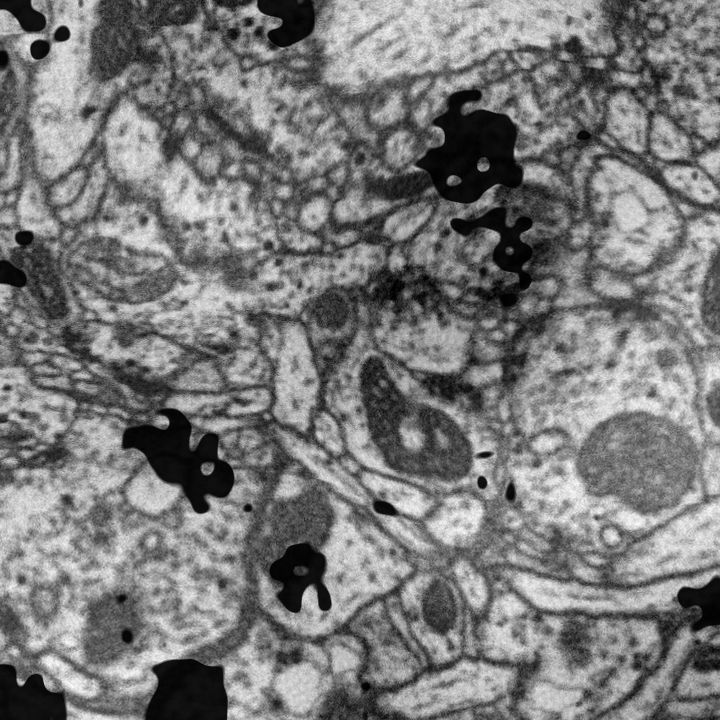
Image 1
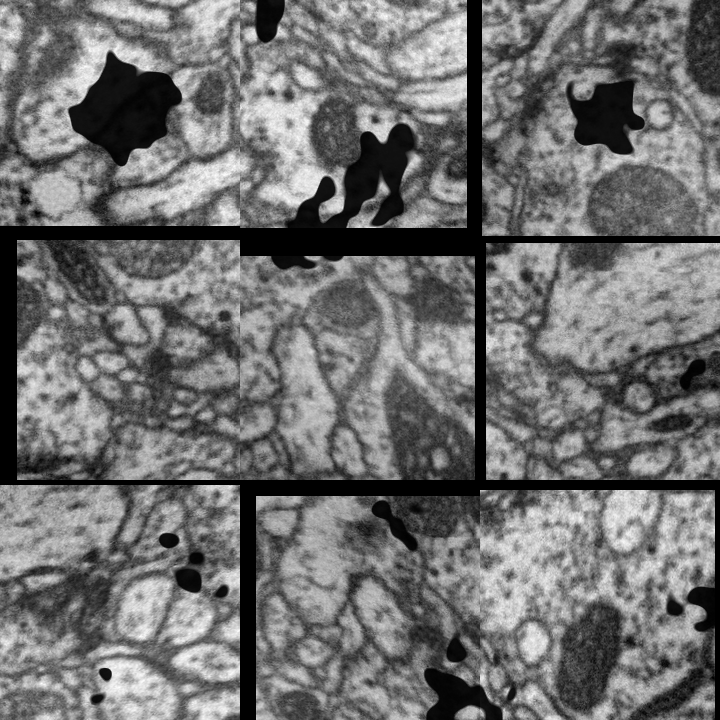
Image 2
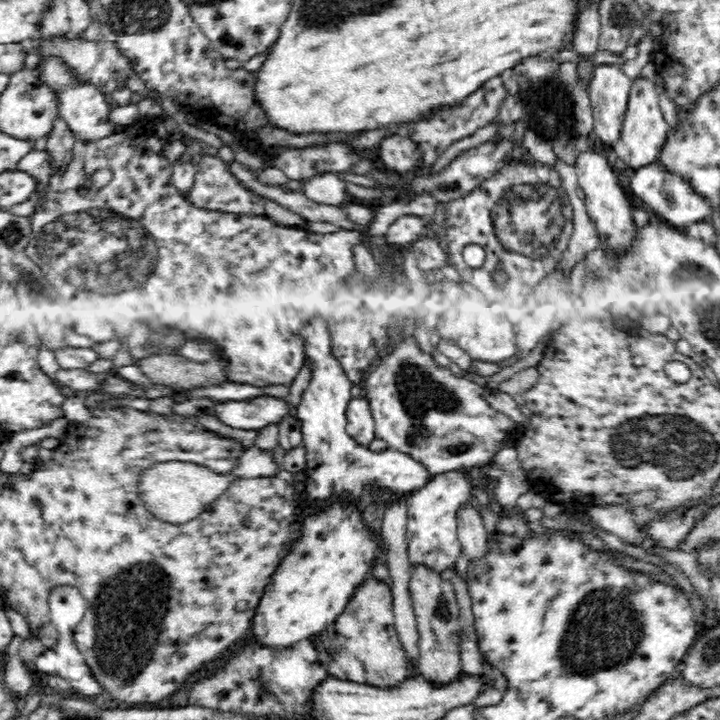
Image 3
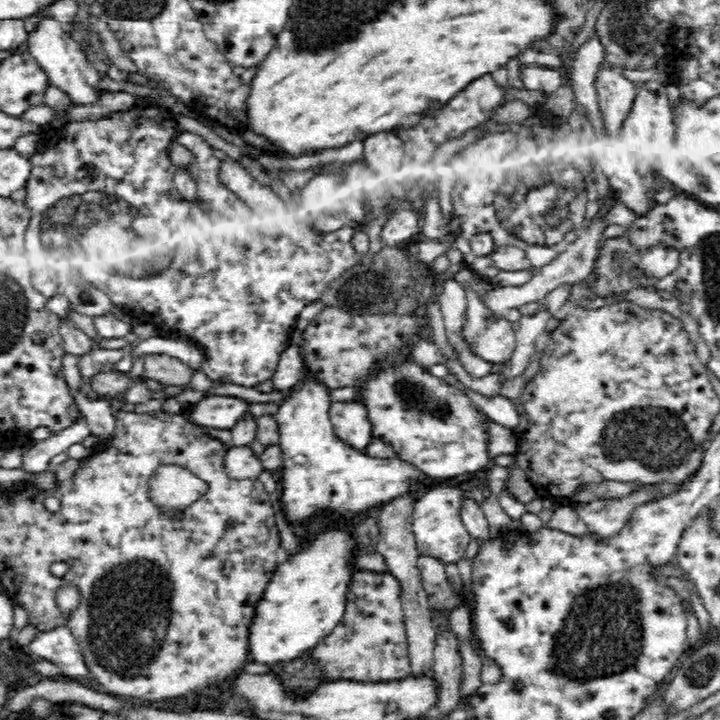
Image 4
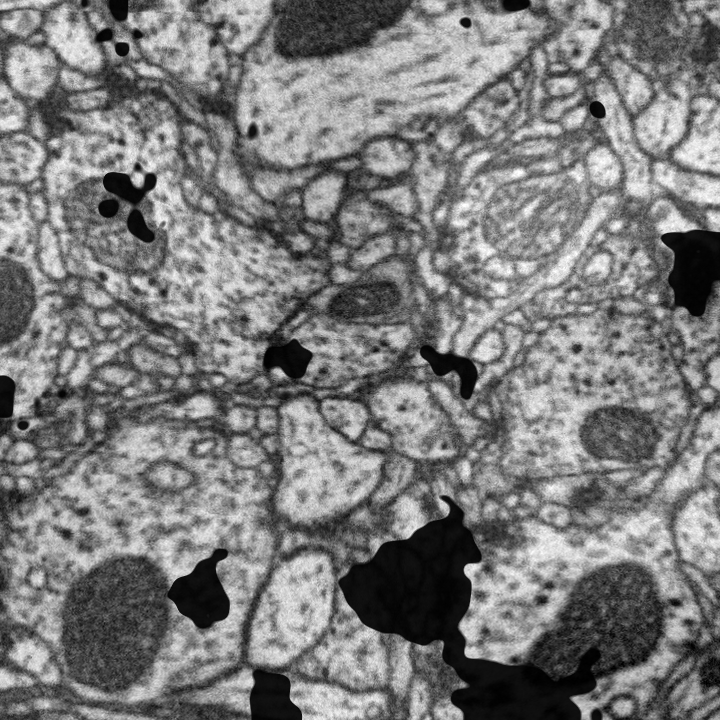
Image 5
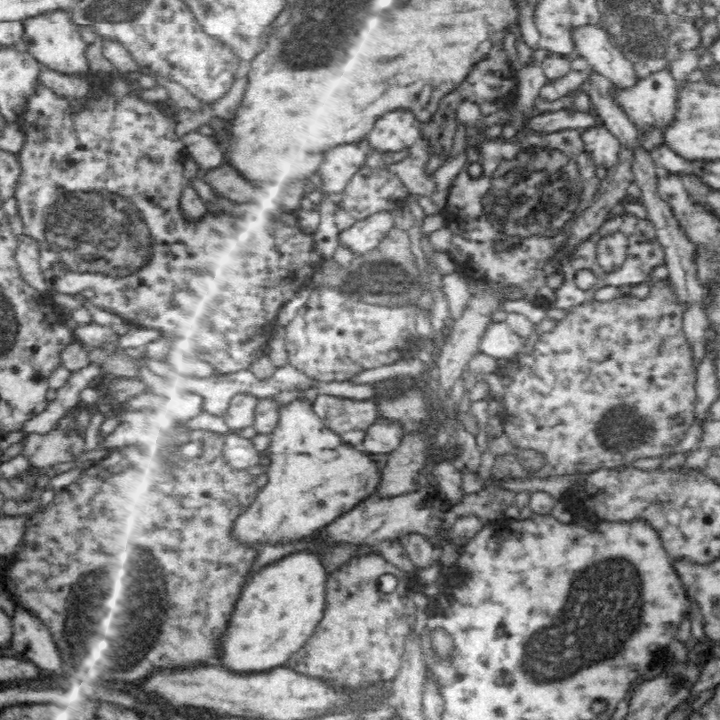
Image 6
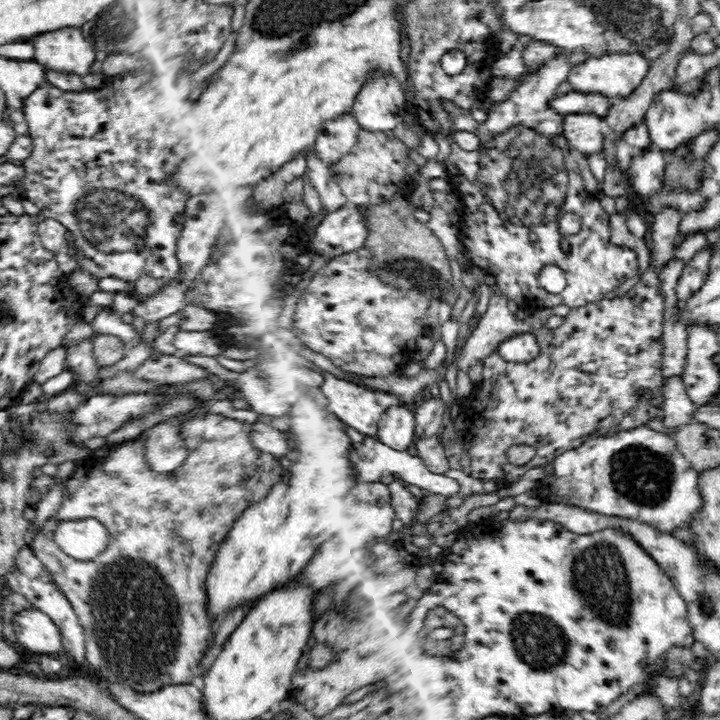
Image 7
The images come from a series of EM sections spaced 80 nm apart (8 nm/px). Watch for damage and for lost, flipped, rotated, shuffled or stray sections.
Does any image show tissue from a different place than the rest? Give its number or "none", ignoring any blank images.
none

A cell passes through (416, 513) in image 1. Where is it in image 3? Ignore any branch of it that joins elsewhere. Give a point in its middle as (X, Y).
(333, 466)

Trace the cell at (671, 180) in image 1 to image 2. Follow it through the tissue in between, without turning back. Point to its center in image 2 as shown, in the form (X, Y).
(215, 660)

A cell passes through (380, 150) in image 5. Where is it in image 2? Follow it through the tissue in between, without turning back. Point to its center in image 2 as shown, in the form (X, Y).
(639, 395)

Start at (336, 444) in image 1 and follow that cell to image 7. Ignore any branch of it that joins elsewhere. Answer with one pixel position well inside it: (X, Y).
(359, 409)

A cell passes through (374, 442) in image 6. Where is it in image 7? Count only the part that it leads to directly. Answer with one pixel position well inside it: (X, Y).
(397, 429)

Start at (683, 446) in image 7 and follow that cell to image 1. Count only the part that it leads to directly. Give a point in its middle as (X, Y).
(718, 478)

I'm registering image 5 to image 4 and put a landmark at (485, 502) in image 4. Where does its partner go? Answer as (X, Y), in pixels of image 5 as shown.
(463, 497)

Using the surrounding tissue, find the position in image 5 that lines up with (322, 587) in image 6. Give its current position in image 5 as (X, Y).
(326, 589)

